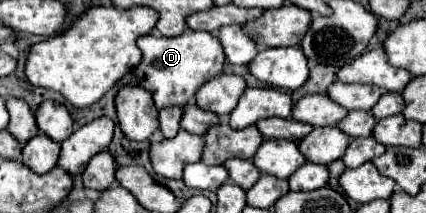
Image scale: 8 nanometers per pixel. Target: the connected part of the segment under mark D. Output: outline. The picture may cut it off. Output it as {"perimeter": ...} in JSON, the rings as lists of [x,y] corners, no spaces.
{"perimeter":[[[186,29],[180,37],[158,37],[146,35],[138,39],[138,47],[144,55],[144,61],[134,69],[134,77],[140,87],[148,89],[154,97],[158,109],[176,105],[184,107],[190,97],[212,77],[222,73],[222,65],[226,63],[224,49],[220,41],[206,31]]]}

